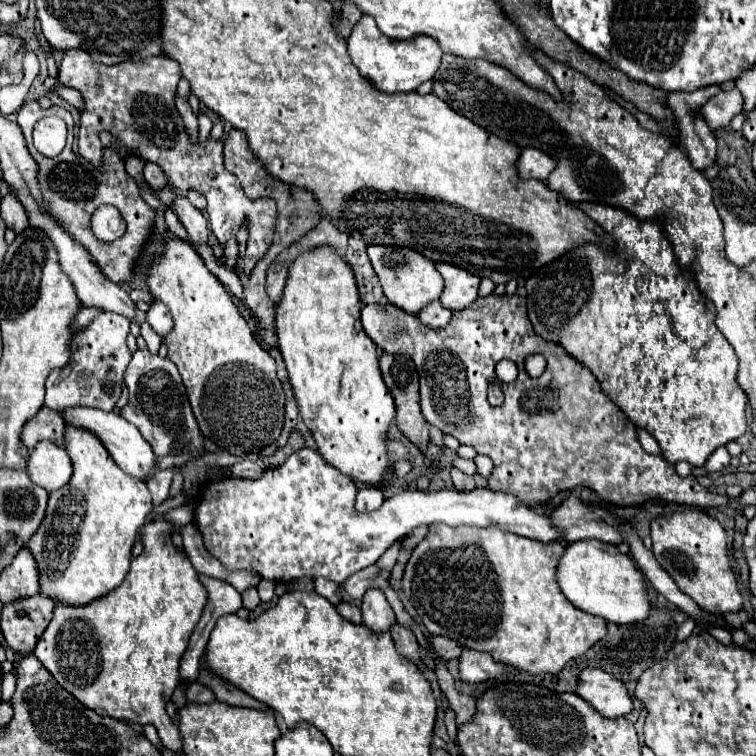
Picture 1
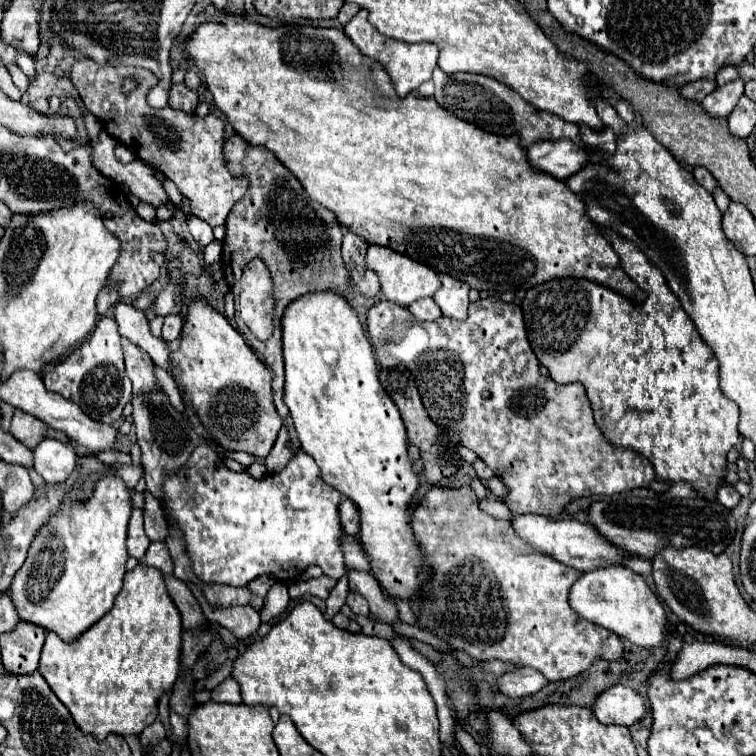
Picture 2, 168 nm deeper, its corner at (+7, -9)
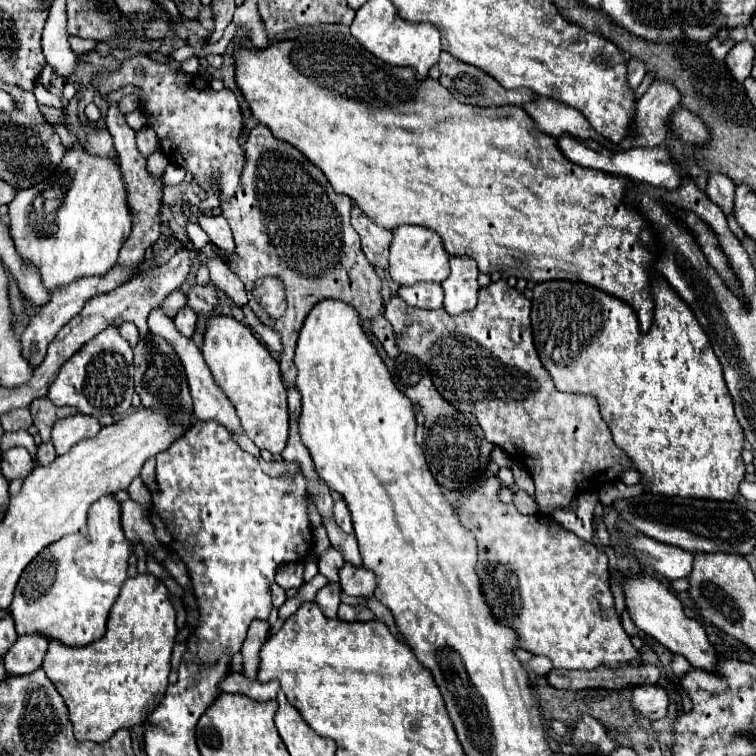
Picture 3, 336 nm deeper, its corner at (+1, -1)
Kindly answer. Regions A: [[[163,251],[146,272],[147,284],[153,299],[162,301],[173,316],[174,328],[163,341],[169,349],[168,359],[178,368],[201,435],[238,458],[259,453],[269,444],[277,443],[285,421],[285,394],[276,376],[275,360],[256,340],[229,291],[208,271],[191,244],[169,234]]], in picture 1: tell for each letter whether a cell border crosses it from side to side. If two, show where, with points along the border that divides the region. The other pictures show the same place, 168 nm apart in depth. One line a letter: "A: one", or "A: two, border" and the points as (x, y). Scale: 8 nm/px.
A: one

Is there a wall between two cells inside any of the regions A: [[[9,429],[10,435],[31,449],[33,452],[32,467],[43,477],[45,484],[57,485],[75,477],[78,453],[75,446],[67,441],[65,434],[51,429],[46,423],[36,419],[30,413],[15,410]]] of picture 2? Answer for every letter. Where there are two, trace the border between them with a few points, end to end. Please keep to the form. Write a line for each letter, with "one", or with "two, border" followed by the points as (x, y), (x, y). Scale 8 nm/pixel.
A: two, border (66, 441), (55, 437), (47, 437), (31, 449)

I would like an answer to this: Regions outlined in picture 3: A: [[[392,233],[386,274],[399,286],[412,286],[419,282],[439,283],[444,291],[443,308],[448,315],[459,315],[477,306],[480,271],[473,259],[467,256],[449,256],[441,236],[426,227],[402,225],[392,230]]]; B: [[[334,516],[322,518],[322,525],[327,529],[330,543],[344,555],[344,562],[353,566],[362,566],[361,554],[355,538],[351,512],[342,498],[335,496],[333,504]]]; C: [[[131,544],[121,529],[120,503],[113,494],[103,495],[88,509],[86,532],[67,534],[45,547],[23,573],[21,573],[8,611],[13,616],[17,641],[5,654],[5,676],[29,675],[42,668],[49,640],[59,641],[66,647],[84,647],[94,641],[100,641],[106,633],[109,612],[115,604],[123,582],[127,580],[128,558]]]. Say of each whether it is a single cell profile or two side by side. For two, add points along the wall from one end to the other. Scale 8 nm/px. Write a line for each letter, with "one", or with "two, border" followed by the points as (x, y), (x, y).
A: two, border (450, 256), (448, 258), (449, 273), (440, 284)
B: two, border (334, 516), (336, 524), (342, 530), (353, 534)
C: two, border (18, 636), (39, 633), (48, 640)

